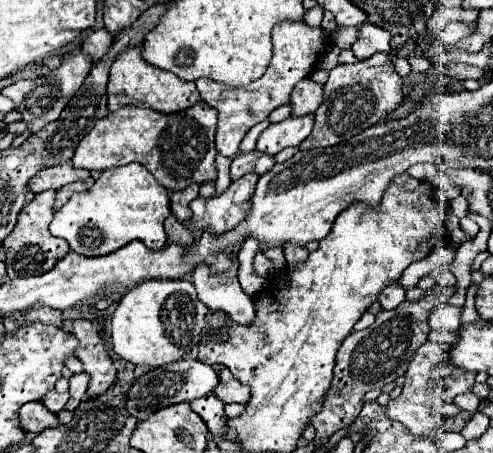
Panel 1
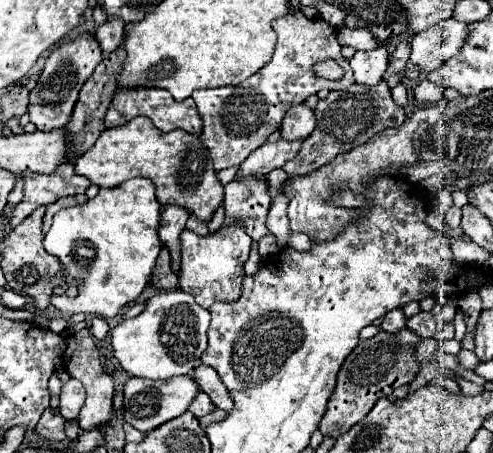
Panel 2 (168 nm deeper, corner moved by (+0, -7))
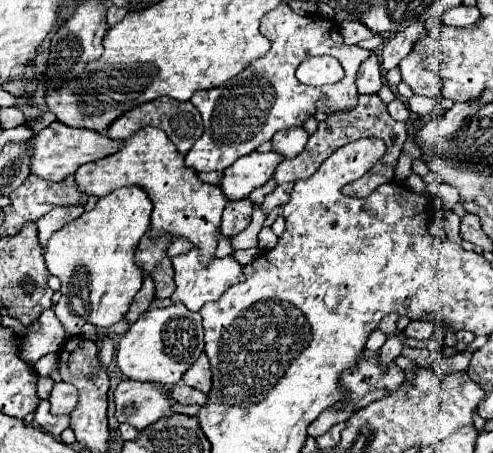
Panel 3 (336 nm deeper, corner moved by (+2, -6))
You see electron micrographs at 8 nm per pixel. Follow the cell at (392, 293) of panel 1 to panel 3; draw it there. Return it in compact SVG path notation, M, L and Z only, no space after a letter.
M399 331L399 333L393 333L387 337L385 345L381 347L381 363L387 365L389 361L393 361L395 357L401 355L401 349L403 349L403 341L405 341L405 335Z

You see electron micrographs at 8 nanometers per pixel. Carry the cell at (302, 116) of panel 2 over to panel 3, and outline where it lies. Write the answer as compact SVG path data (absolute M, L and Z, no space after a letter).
M293 127L287 131L275 133L271 143L273 143L273 151L279 151L283 157L291 159L305 149L307 139L309 139L309 133L303 127Z

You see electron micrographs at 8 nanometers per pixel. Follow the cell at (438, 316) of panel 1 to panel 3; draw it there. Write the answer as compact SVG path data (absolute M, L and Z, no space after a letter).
M411 321L407 327L405 327L405 335L409 339L429 339L431 333L433 333L435 325L431 321Z

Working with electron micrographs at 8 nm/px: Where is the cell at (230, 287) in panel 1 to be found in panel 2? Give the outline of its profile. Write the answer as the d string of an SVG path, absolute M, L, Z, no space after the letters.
M223 226L219 232L201 238L191 230L181 232L181 272L179 288L193 294L195 302L203 308L209 308L213 302L231 302L241 296L243 266L249 258L251 238L241 226Z

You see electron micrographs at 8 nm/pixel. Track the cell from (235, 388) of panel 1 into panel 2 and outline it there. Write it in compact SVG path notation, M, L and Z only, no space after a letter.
M205 364L197 366L193 370L193 380L199 384L199 388L211 398L211 402L217 408L221 408L221 410L227 412L233 406L233 400L229 400L229 394L225 392L225 388L221 384L219 374L211 366L205 366Z

